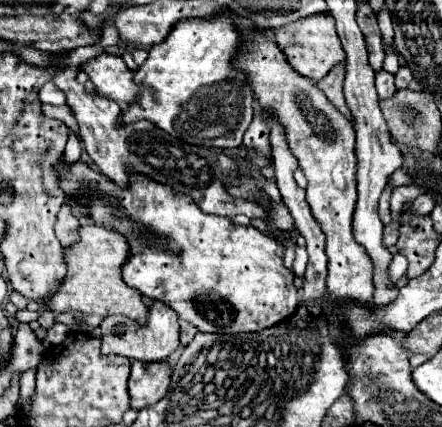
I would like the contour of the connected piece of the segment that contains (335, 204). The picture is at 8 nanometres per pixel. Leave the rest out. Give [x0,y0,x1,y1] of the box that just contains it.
[236,20,374,306]

